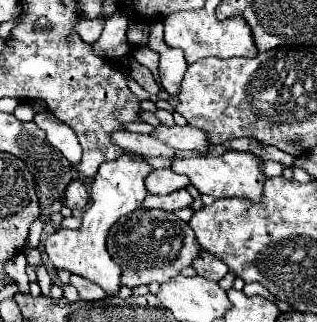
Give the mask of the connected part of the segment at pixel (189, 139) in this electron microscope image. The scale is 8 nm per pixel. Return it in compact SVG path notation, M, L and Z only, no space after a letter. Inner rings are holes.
M158 125L152 133L152 137L158 137L160 141L172 145L178 151L206 151L208 149L208 139L206 133L202 129L190 127L190 125L174 125L174 127L166 127L166 125Z

